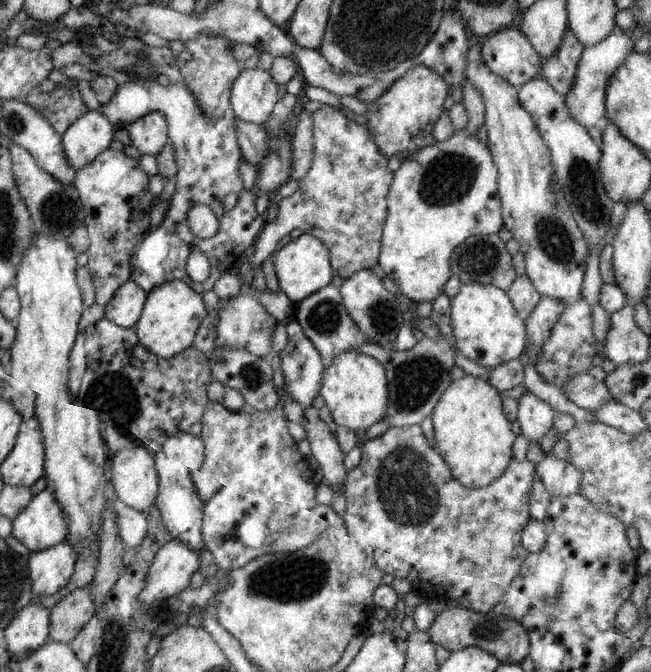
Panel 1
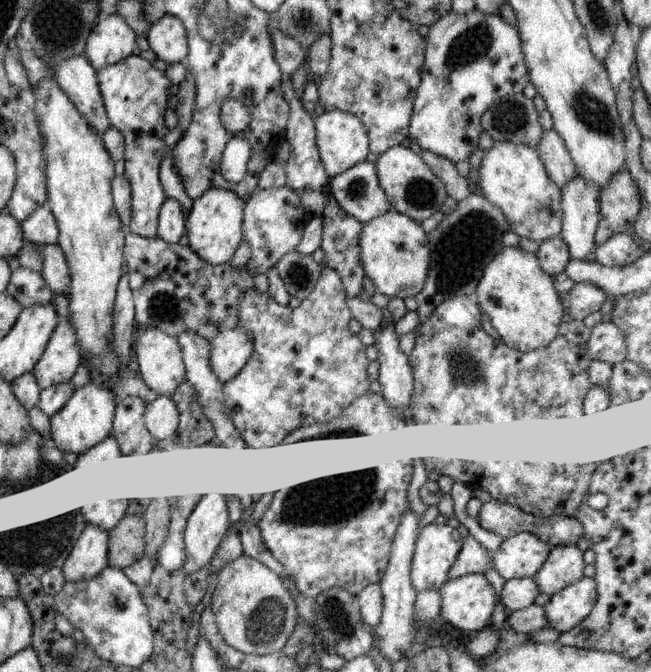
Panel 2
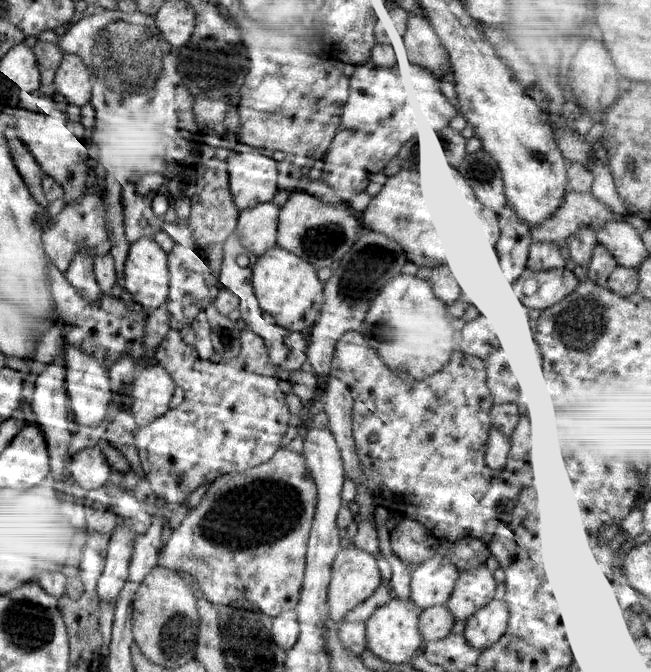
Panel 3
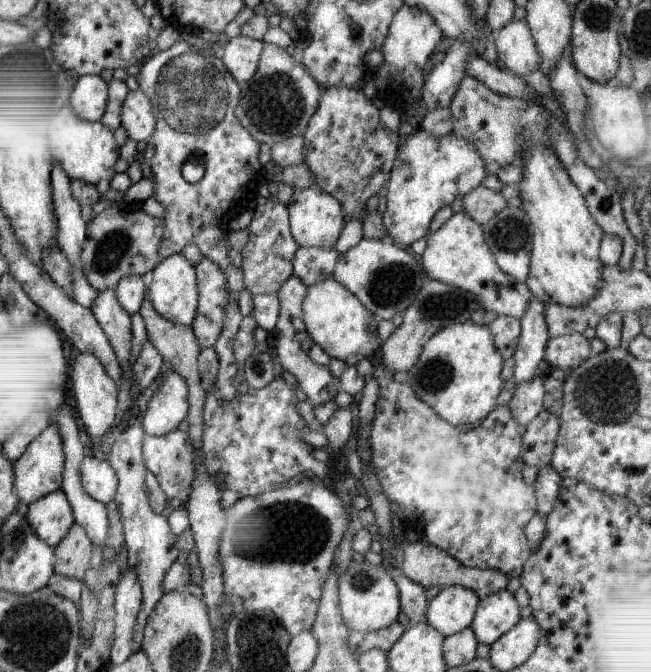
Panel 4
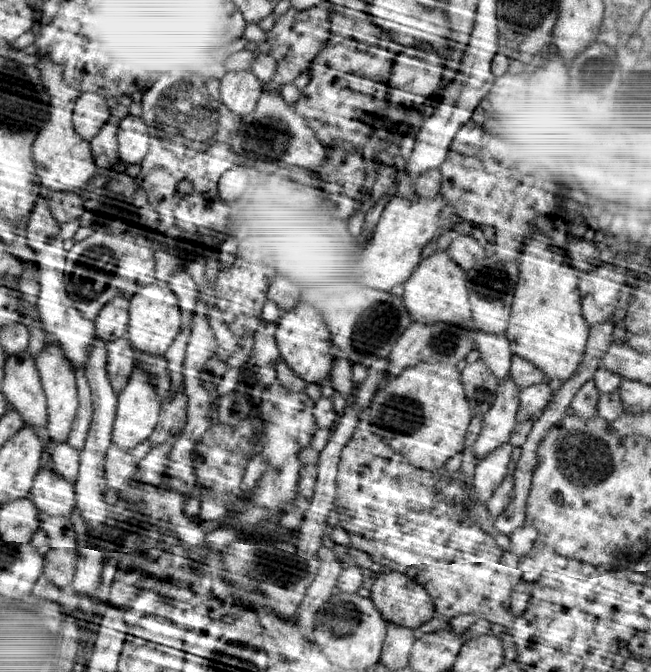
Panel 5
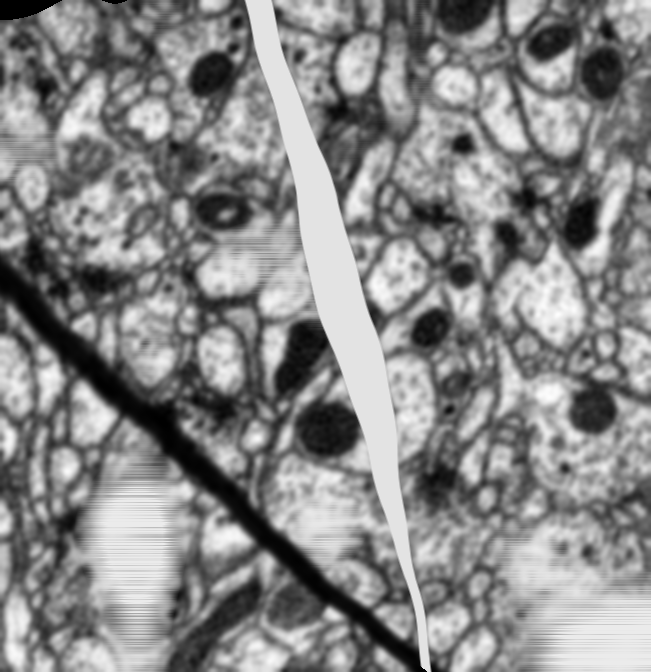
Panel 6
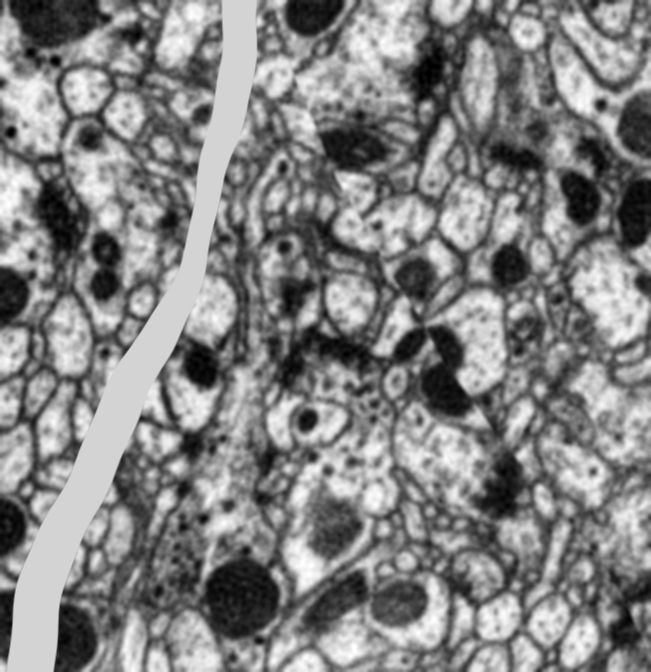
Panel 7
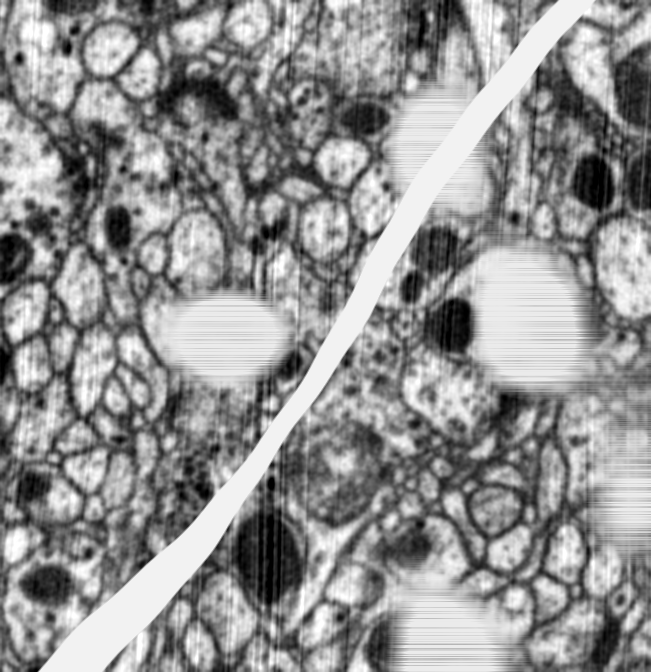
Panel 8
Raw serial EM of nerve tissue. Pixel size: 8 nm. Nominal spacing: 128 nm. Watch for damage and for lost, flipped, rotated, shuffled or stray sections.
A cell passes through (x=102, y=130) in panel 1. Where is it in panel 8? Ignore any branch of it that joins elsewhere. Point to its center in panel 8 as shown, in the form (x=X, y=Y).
(x=109, y=48)

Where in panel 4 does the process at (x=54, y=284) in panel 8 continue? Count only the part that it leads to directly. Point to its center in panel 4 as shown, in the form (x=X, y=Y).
(x=95, y=394)

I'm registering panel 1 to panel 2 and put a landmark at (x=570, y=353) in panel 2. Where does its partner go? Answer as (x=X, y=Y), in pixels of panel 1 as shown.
(x=508, y=489)

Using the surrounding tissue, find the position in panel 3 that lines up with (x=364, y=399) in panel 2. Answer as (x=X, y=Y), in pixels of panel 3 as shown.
(x=290, y=456)

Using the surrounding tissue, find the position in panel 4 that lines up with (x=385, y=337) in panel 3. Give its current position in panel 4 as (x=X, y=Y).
(x=440, y=387)

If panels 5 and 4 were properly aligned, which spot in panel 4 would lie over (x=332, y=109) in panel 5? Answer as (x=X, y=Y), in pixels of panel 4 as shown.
(x=339, y=69)

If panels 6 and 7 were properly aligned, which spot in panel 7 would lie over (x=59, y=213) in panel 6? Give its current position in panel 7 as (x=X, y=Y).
(x=160, y=148)

